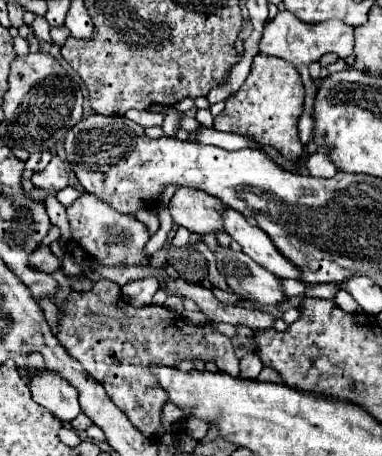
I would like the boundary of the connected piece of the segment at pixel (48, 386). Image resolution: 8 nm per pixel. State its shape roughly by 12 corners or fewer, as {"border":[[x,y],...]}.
{"border":[[48,369],[32,395],[60,421],[80,415],[78,391]]}

